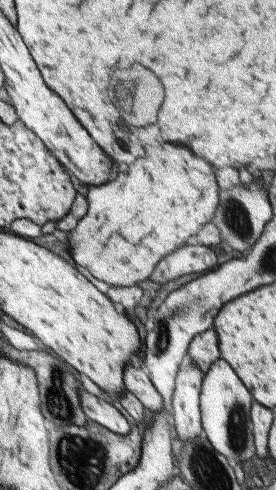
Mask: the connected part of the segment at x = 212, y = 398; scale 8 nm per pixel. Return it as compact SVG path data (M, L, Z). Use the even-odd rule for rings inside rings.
M218 359L218 363L214 363L206 372L199 398L203 431L213 448L238 463L254 459L257 455L257 445L250 419L252 395L224 359Z

